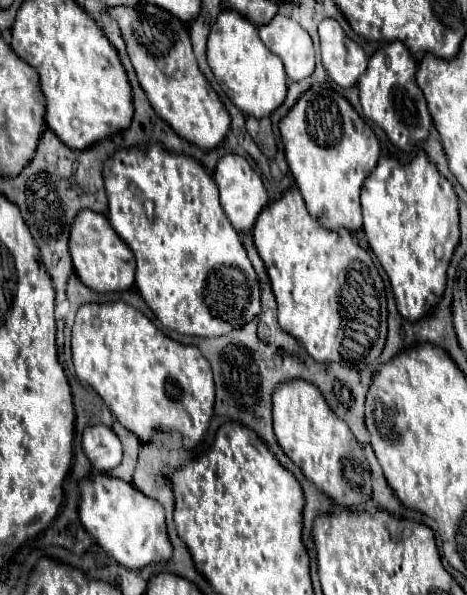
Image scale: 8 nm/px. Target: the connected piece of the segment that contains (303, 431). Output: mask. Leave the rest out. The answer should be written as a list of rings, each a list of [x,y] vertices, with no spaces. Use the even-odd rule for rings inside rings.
[[[285,381],[273,393],[273,427],[283,451],[301,467],[303,475],[335,503],[361,509],[371,497],[371,471],[361,443],[329,409],[317,387],[305,381]]]

